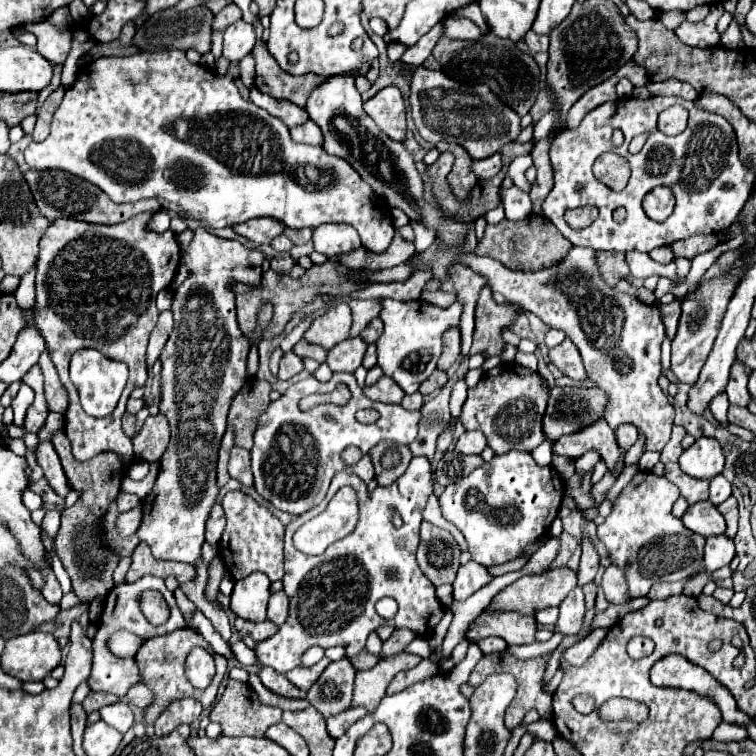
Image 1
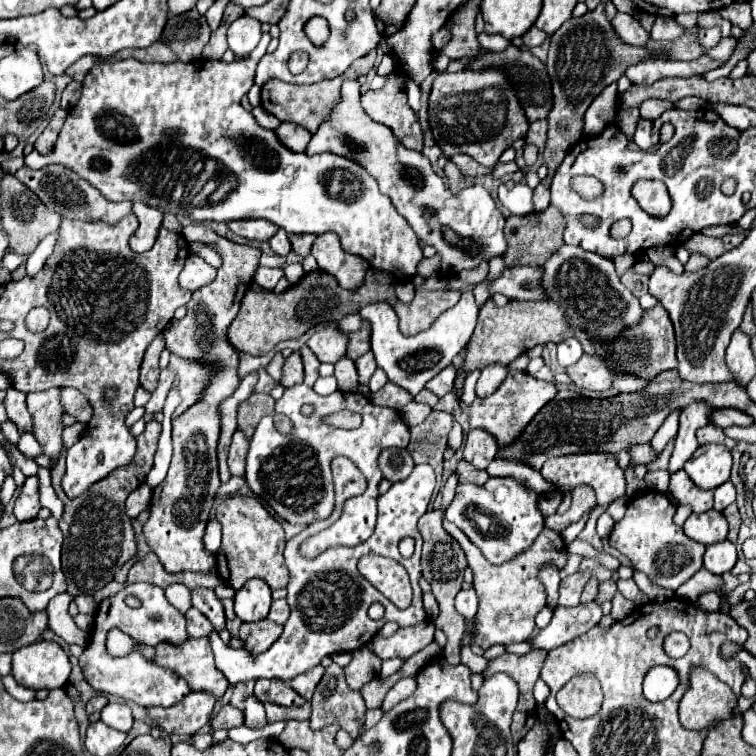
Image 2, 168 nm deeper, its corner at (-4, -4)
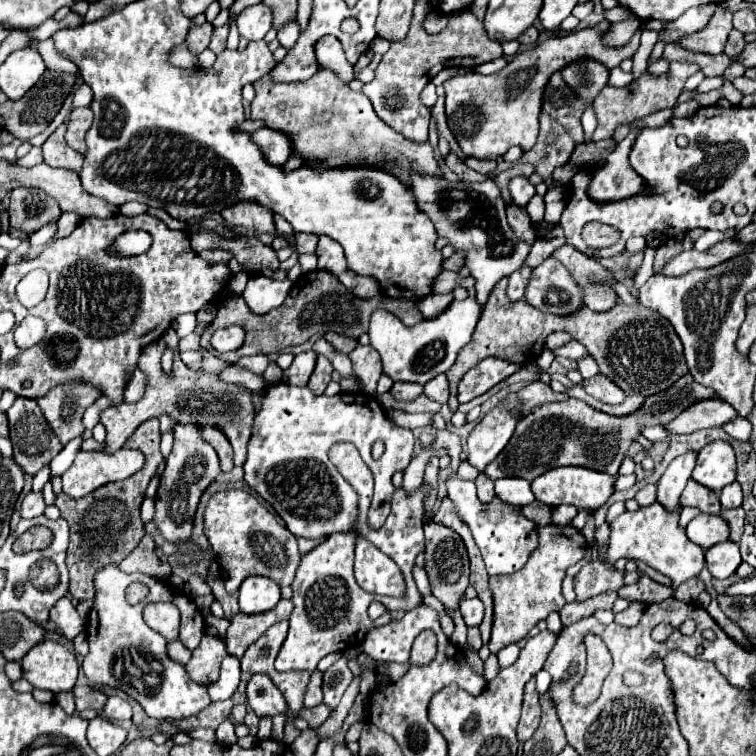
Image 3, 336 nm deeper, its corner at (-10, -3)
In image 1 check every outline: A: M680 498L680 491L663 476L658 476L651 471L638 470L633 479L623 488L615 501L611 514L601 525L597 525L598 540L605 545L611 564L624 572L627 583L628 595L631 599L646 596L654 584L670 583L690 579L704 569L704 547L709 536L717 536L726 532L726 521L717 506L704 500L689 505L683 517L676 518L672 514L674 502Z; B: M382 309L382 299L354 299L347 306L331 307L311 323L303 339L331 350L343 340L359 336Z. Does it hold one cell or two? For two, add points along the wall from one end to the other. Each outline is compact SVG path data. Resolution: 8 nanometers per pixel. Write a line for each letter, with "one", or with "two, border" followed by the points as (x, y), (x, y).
A: two, border (681, 519), (689, 529), (706, 538)
B: two, border (347, 305), (351, 313), (351, 324), (348, 333), (350, 336)

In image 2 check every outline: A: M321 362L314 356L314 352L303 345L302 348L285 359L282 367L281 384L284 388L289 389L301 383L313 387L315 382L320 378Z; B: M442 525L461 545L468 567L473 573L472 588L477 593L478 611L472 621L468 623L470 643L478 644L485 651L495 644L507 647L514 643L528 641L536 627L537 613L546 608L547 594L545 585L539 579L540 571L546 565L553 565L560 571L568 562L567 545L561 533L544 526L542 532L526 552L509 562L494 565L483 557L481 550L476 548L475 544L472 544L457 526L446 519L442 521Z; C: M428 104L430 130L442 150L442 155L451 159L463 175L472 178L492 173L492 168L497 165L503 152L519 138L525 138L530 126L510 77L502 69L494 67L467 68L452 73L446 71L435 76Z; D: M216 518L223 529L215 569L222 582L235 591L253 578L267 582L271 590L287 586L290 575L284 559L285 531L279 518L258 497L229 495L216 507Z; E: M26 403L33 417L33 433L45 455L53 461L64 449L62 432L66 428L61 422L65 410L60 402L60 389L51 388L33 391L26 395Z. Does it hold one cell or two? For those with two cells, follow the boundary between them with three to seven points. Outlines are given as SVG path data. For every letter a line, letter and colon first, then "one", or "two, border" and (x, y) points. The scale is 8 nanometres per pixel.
A: two, border (299, 351), (303, 364), (304, 382)
B: one
C: two, border (451, 158), (455, 153), (466, 153), (491, 169)
D: one
E: one

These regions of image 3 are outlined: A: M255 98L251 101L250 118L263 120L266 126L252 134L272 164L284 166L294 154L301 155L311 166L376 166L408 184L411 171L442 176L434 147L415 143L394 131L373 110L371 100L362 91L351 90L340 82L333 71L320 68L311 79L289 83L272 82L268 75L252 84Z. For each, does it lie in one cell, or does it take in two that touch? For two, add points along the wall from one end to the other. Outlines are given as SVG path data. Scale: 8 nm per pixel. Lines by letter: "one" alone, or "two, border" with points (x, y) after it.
A: two, border (265, 126), (284, 130), (293, 139), (294, 153)

